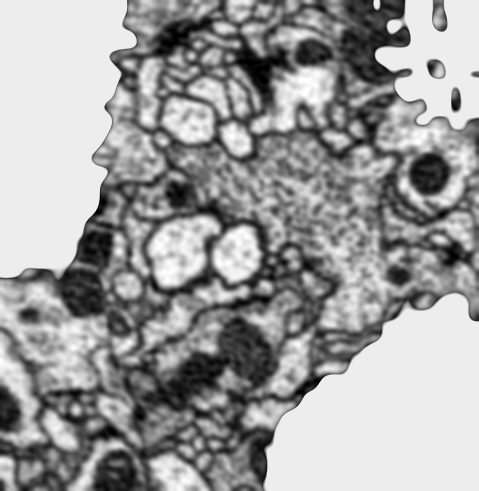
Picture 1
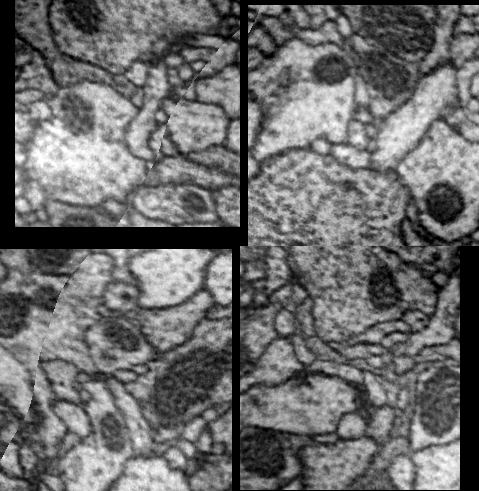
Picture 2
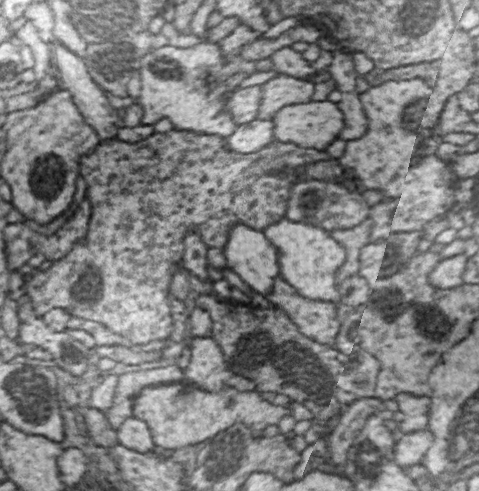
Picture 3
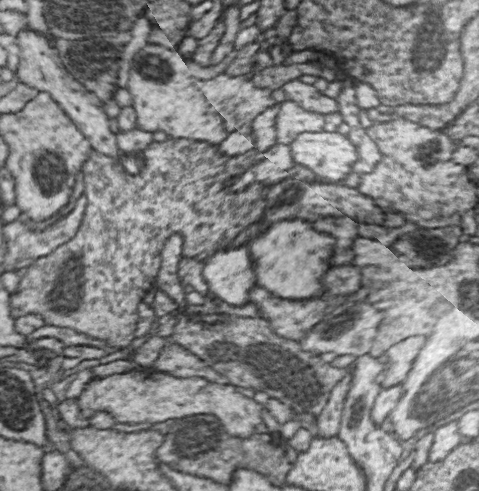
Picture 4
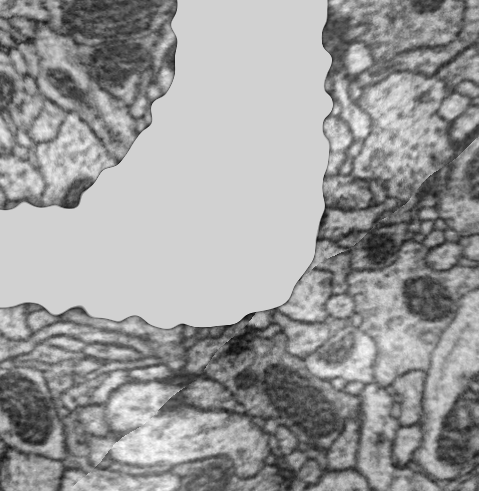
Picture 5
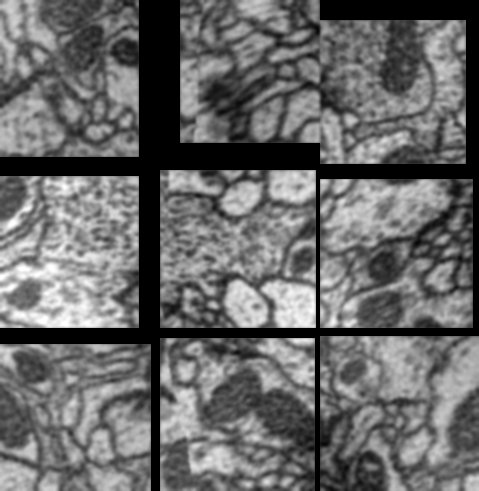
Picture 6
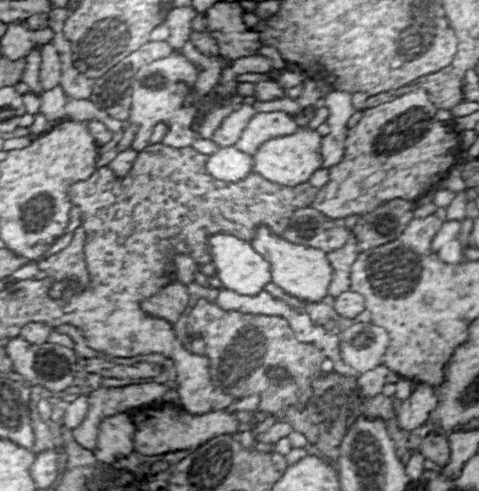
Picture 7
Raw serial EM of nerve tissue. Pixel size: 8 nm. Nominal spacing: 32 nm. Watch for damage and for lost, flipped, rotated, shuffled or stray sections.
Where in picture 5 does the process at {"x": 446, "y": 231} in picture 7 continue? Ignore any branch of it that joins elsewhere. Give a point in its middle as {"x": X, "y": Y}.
{"x": 444, "y": 257}

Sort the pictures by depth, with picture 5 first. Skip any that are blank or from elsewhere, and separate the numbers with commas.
5, 4, 2, 3, 6, 1, 7

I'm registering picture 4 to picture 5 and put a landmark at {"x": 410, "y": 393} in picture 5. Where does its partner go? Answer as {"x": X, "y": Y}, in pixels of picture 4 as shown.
{"x": 401, "y": 357}

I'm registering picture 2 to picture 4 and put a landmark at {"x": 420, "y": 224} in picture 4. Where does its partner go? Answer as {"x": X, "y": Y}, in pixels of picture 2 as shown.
{"x": 84, "y": 202}

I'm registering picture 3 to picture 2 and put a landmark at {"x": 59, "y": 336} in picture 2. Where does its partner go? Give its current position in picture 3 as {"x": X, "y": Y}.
{"x": 401, "y": 366}

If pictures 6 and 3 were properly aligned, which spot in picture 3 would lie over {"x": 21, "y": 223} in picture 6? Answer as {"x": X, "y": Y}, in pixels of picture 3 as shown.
{"x": 66, "y": 208}

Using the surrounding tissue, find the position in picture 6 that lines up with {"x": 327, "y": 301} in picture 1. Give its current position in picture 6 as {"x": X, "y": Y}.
{"x": 122, "y": 313}

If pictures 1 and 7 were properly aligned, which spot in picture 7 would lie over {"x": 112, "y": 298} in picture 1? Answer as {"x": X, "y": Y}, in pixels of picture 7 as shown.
{"x": 364, "y": 315}

